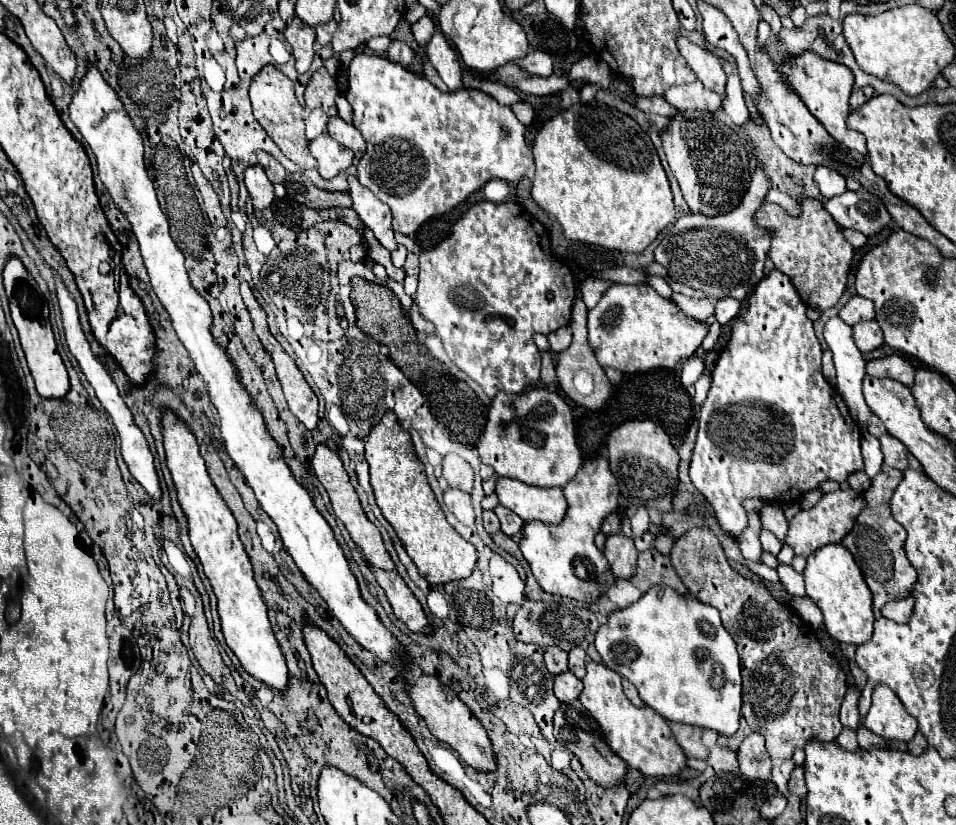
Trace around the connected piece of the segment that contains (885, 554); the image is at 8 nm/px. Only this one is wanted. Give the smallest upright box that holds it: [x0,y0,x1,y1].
[841,435,923,613]

